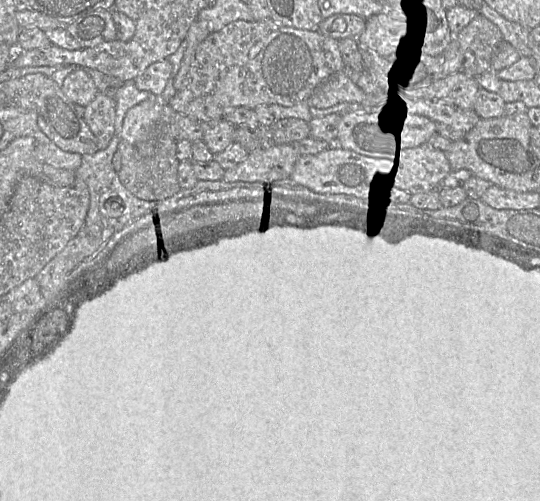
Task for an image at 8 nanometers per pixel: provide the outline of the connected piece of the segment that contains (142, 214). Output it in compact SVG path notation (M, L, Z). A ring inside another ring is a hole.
M115 134L106 149L82 155L82 163L74 171L76 178L83 180L88 187L90 205L79 232L35 276L47 301L50 301L80 271L101 258L123 235L148 224L166 212L201 202L259 196L252 194L252 188L249 188L252 187L252 182L199 180L194 186L181 188L178 193L166 199L147 201L138 198L122 184L119 173L113 167L113 156L121 141L121 137Z

